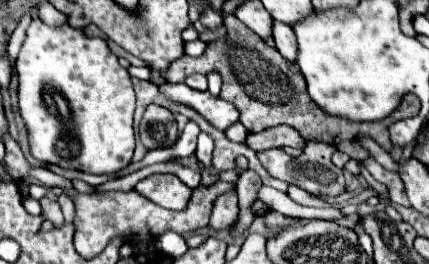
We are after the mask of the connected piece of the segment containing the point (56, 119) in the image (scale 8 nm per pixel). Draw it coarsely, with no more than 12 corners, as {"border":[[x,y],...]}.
{"border":[[34,16],[16,60],[36,160],[132,162],[136,96],[104,38]]}

